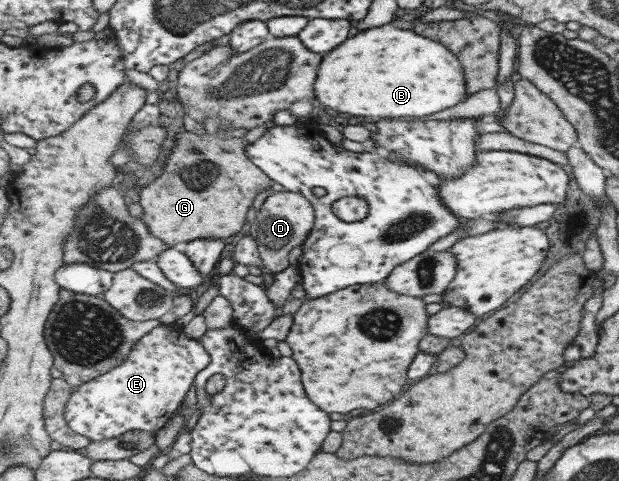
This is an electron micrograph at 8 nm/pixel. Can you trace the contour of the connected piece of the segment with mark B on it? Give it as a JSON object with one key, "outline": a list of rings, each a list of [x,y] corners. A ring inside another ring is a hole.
{"outline":[[[391,24],[354,33],[339,50],[325,56],[315,86],[315,97],[323,104],[345,114],[375,119],[431,116],[468,97],[462,64],[449,48]]]}

